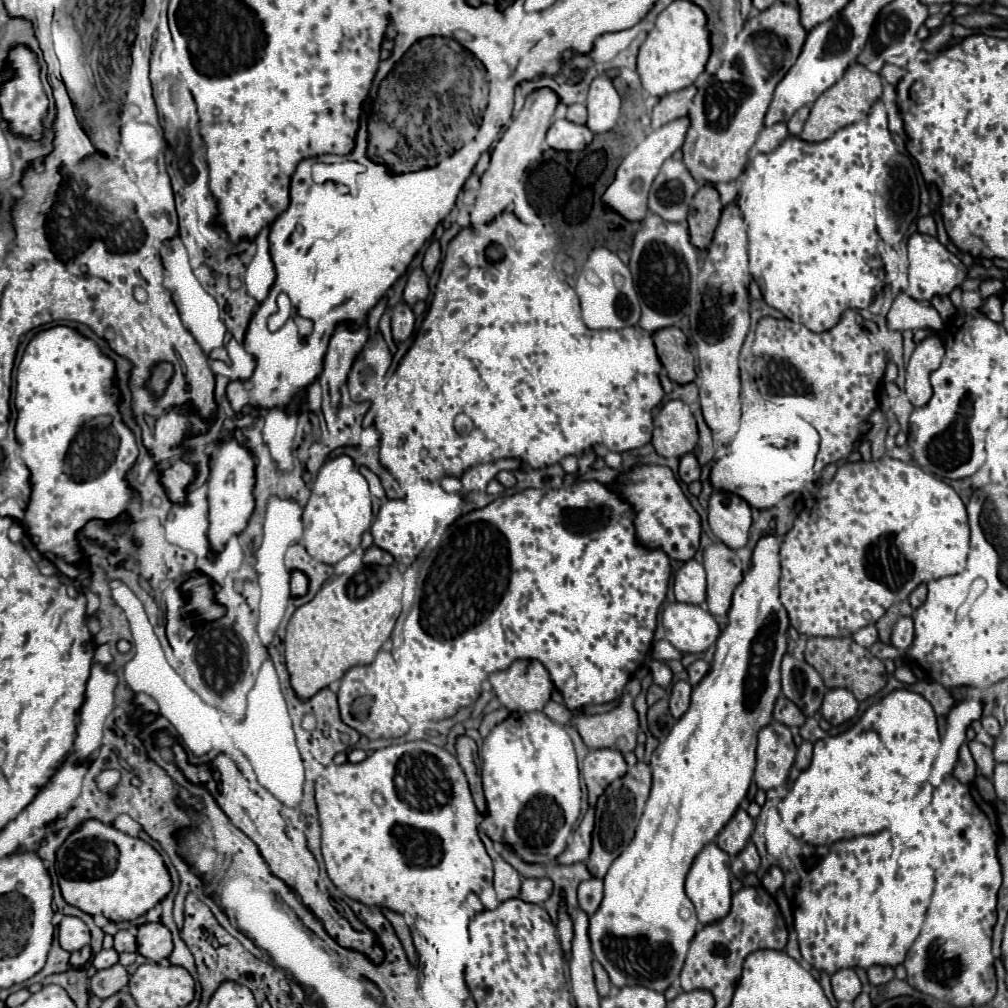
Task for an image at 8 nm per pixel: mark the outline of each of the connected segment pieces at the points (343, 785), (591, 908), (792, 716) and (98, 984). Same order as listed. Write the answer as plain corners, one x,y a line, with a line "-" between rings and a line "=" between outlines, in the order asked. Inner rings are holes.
407,741
401,745
389,745
383,749
377,749
373,755
363,759
361,763
343,763
343,765
327,765
321,773
321,777
315,783
315,799
317,799
317,809
319,809
319,824
321,826
321,849
323,849
323,859
327,867
329,879
333,879
335,887
345,893
347,897
363,903
363,905
375,905
375,907
385,907
391,911
407,911
413,917
421,919
431,919
435,913
445,913
451,911
459,905
465,903
467,895
475,893
479,895
485,887
493,885
493,863
491,857
485,851
483,841
479,839
477,833
477,807
473,803
471,791
467,777
459,765
459,761
445,751
443,747
437,747
429,741
-
373,793
381,793
385,797
385,805
375,805
373,803
=
587,879
579,885
579,907
581,911
585,911
587,915
593,915
603,899
603,881
601,879
=
785,695
777,699
775,709
773,709
773,719
781,721
787,727
801,727
805,723
805,715
=
117,963
109,969
97,971
91,977
91,993
97,995
99,999
107,999
117,991
121,991
127,983
129,983
129,973
121,963

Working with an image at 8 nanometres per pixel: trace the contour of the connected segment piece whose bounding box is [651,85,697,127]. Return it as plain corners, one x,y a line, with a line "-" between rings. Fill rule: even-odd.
691,85
691,87
685,87
685,89
677,91
677,93
669,93
669,95
661,97
659,103
653,107
651,125
661,127
669,121
685,117
687,111
689,111
689,103
695,97
695,93
697,93
697,89

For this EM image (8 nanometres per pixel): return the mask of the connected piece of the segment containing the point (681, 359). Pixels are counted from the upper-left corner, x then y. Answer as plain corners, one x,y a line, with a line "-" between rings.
679,327
659,329
657,333
653,333
653,339
655,339
659,361
667,369
669,379
679,385
687,385
695,381
697,377
695,359
691,349
679,341

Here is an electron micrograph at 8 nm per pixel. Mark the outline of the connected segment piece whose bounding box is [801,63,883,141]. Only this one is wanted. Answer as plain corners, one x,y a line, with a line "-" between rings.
853,63
845,71
845,75
841,77
841,81
837,81
837,85
829,87
825,93
821,93
821,97
815,101
815,105
811,107
809,119
805,121
801,139
805,139
805,141
825,141
833,133
837,133
841,127
851,125
855,121
867,117
869,111
871,111
871,107
873,107
873,103
881,99
881,91
883,91
881,75
869,71
861,63

